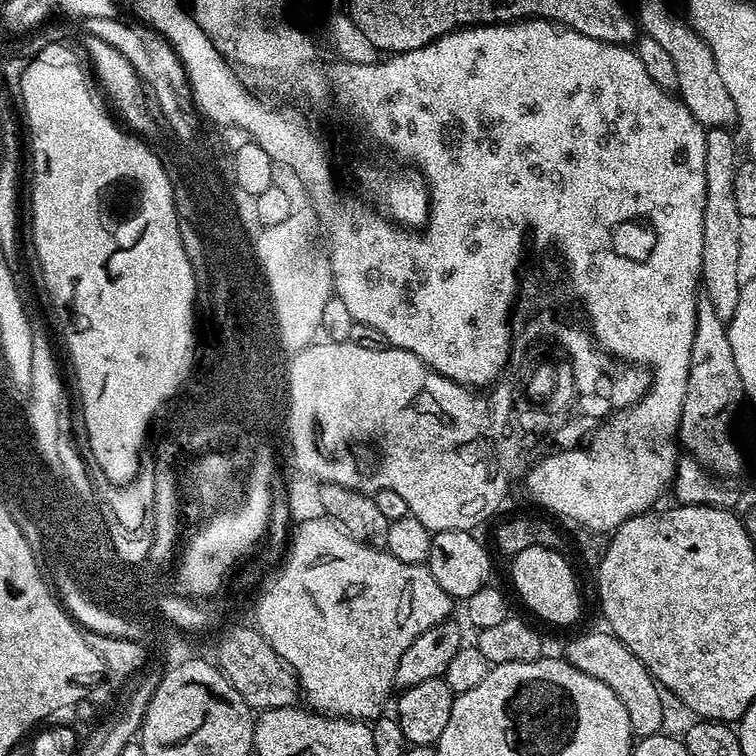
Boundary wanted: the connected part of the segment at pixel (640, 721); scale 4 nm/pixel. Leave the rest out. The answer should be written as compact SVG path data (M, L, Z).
M611 631L584 632L576 636L562 652L563 659L574 665L582 674L590 674L590 678L598 678L598 682L606 682L614 694L618 694L618 702L626 706L626 714L630 714L630 726L633 737L659 736L664 728L664 700L662 689L656 679L646 670L646 666L627 646Z

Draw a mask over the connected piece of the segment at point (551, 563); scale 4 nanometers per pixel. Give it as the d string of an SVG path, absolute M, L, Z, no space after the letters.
M530 546L522 554L511 557L512 584L520 600L540 620L548 624L572 624L580 616L580 588L563 551Z

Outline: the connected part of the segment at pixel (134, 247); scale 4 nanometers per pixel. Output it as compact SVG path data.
M45 43L37 55L23 65L24 73L20 76L18 100L22 105L23 119L26 121L26 132L28 128L28 136L32 139L32 244L36 247L36 260L44 271L44 288L48 291L61 322L64 323L64 344L68 347L69 358L72 359L72 372L76 375L76 388L80 391L80 404L84 407L88 448L96 459L95 467L105 480L117 485L129 485L137 479L141 471L140 451L144 448L144 439L150 436L157 404L164 401L164 396L171 394L172 383L178 382L182 374L187 372L191 347L189 319L197 311L198 272L183 249L173 185L163 162L153 149L151 152L140 141L143 139L139 135L121 127L117 117L110 111L101 89L94 83L85 61L80 60L76 60L75 54L64 44Z

